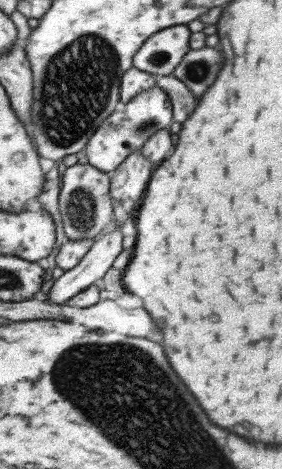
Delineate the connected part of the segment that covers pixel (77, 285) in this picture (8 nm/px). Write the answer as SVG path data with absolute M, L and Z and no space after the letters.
M112 221L93 240L93 245L82 259L53 281L47 294L42 295L42 300L63 305L73 295L91 286L105 274L107 269L111 268L111 263L122 250L121 242L120 228L115 227Z

